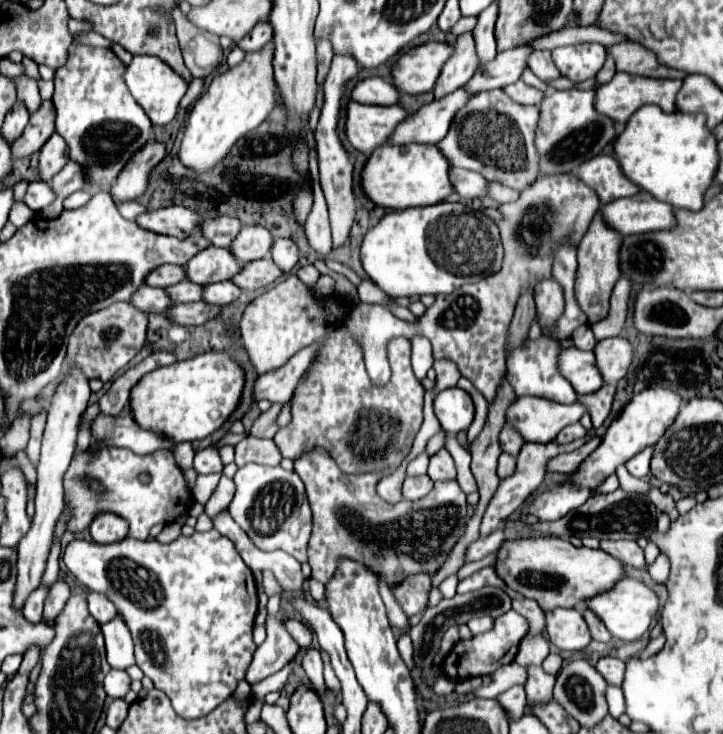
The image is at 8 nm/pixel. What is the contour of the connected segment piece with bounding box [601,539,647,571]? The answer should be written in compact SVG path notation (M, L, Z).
M601 541L601 549L613 557L617 557L621 563L637 567L641 571L647 569L643 549L635 541Z

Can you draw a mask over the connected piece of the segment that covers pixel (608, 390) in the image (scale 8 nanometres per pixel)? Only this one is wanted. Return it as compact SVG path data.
M603 385L597 393L591 393L589 397L579 397L583 405L589 405L589 415L595 429L599 429L603 421L609 417L613 395L615 395L615 385Z

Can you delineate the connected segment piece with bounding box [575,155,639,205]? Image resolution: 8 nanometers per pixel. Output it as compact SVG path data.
M597 155L585 161L585 165L581 165L575 175L585 185L591 185L591 189L601 199L601 205L621 197L631 197L639 191L639 187L621 173L619 163L611 155Z

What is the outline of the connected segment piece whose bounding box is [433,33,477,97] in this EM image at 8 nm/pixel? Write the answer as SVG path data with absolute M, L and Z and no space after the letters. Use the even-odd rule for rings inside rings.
M463 33L453 43L453 57L449 57L449 63L441 69L441 77L435 85L435 97L443 97L447 93L453 93L463 83L471 79L471 75L477 69L477 51L473 45L473 33Z

